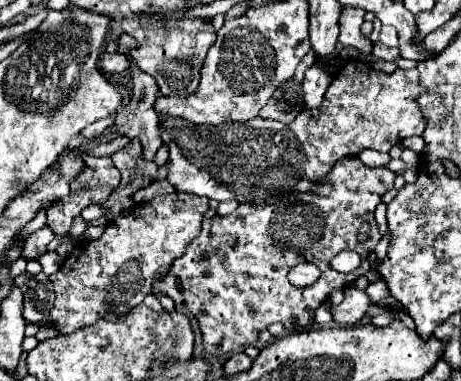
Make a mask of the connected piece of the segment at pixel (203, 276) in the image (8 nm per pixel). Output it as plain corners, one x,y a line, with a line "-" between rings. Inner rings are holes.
346,157
336,165
336,169
332,169
332,177
328,177
332,185
336,185
336,193
332,193
332,197
316,197
316,193
302,193
294,195
284,205
242,203
234,213
226,217
214,215
210,219
204,219
200,235
188,245
186,253
170,265
168,273
154,281
152,293
164,293
172,297
176,303
176,311
190,311
198,319
204,337
204,349
212,355
226,355
230,351
236,351
238,347
256,343
258,333
272,323
282,323
288,333
310,327
314,323
316,309
328,299
332,289
342,289
356,277
366,275
370,271
368,251
372,251
380,241
374,211
380,205
382,195
394,187
394,177
396,175
386,167
372,169
366,167
358,157
-
362,223
370,225
370,237
364,243
358,241
358,229
-
344,249
352,249
362,257
360,267
352,273
330,271
330,259
-
302,261
310,261
322,271
322,277
314,285
304,289
294,287
288,281
288,271

